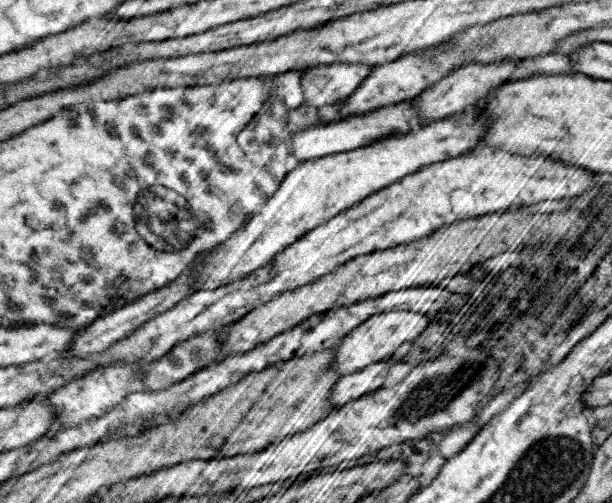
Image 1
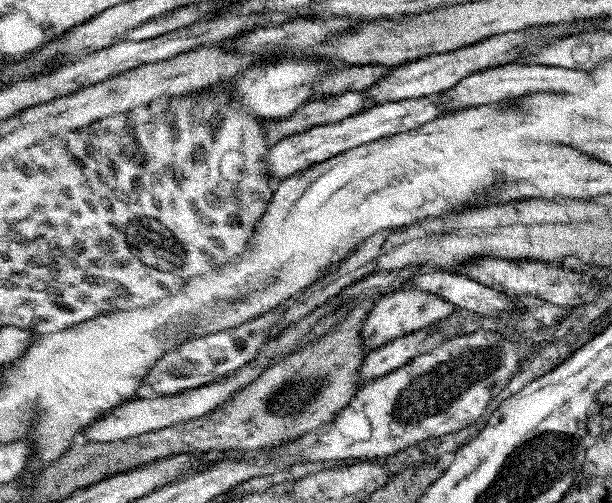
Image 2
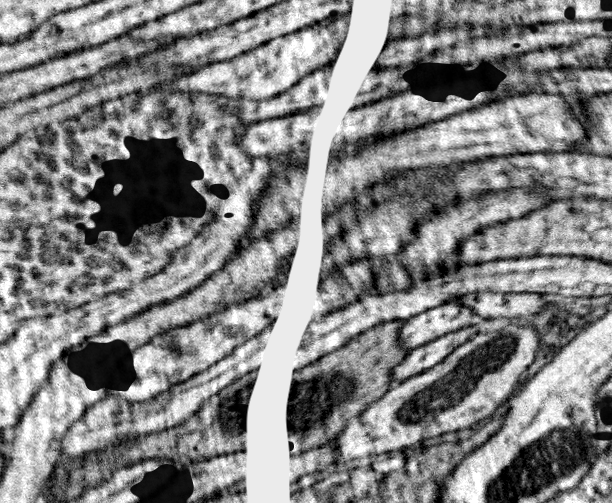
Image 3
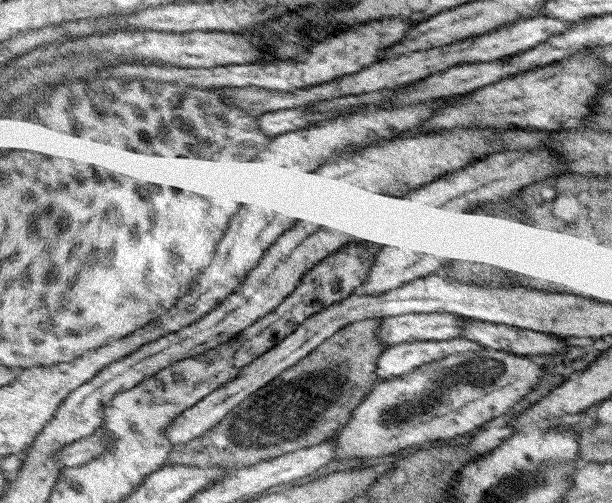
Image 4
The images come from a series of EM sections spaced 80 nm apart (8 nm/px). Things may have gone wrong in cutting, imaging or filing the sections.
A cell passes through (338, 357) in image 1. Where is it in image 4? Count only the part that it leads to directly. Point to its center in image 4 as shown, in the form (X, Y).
(435, 327)

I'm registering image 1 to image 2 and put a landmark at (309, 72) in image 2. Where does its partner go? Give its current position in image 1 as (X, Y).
(315, 70)

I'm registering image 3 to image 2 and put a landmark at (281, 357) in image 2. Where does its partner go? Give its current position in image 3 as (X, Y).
(253, 362)

